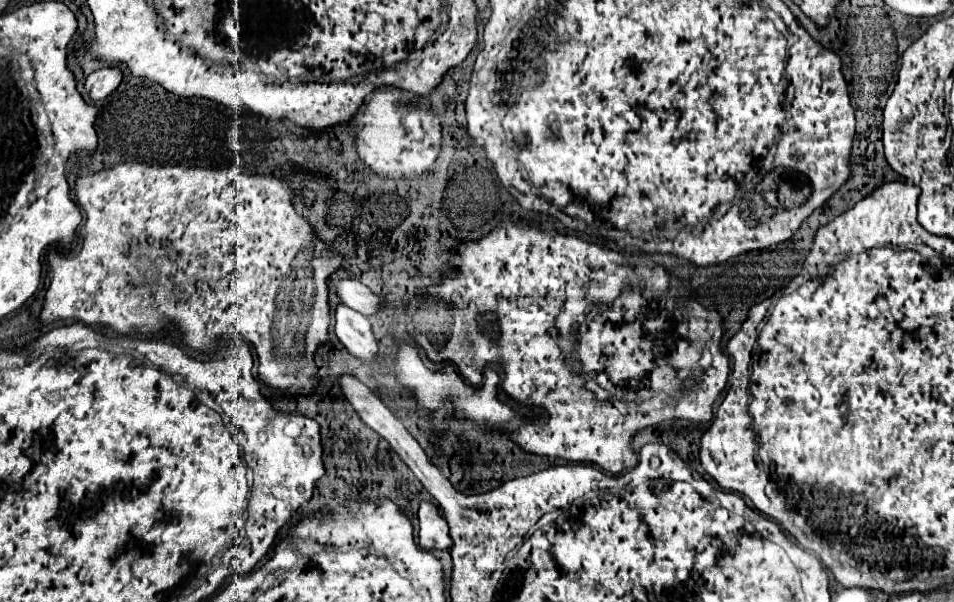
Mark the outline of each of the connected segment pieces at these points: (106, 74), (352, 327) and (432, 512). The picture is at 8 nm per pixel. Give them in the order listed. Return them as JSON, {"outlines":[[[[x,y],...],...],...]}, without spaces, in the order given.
{"outlines":[[[[99,68],[87,76],[85,90],[93,100],[103,100],[119,86],[119,82],[121,82],[119,68]]],[[[339,304],[335,310],[335,334],[341,344],[357,358],[373,362],[377,352],[377,342],[371,332],[371,324],[361,312]]],[[[421,502],[419,508],[419,546],[425,550],[447,550],[451,548],[449,526],[443,516],[439,516],[437,506],[431,502]]]]}

